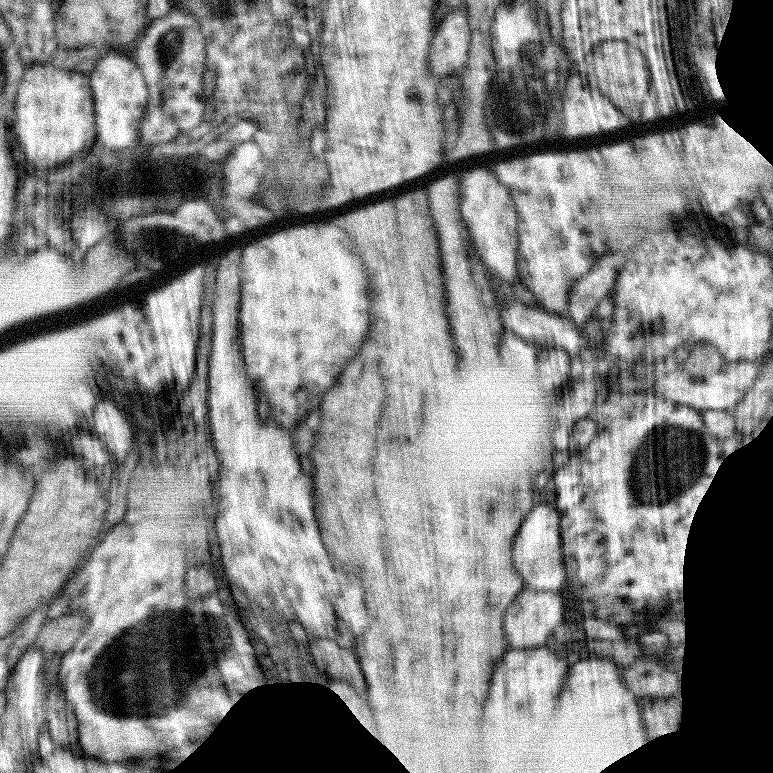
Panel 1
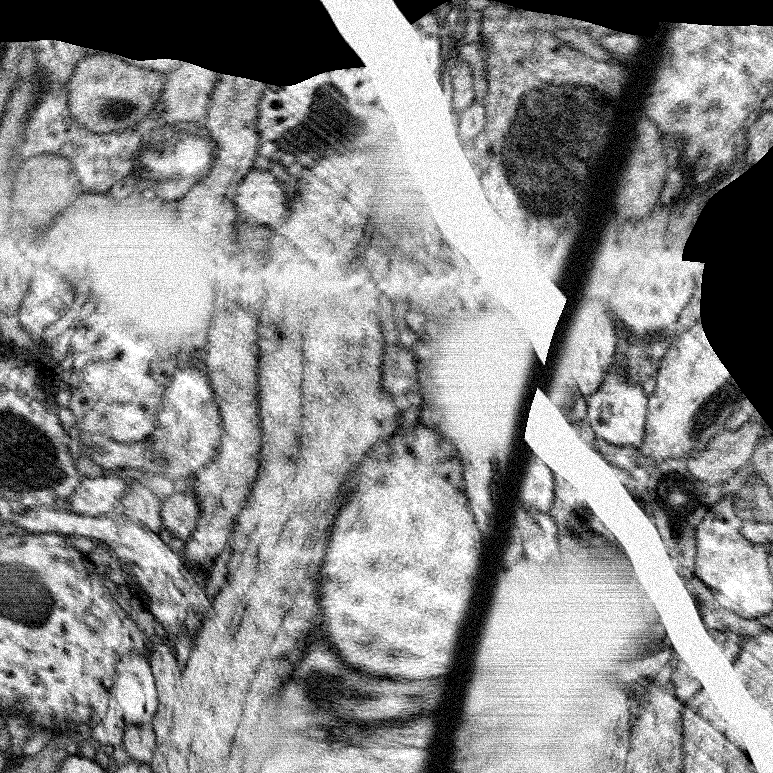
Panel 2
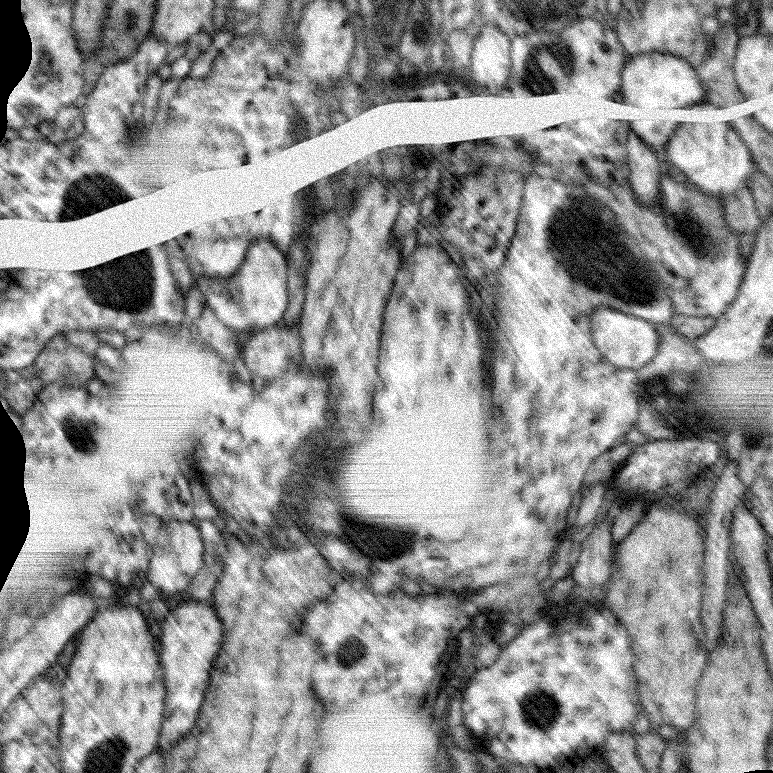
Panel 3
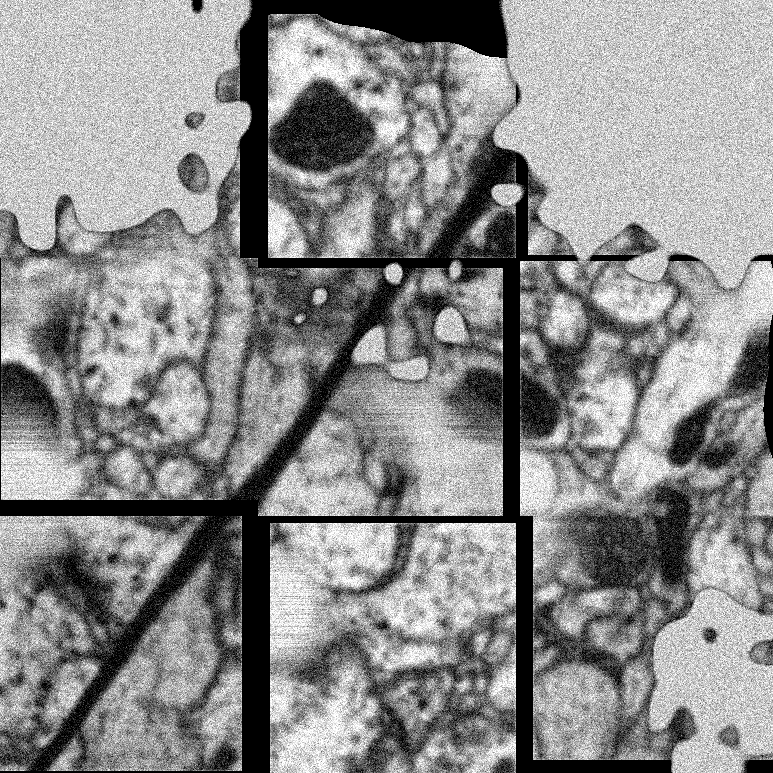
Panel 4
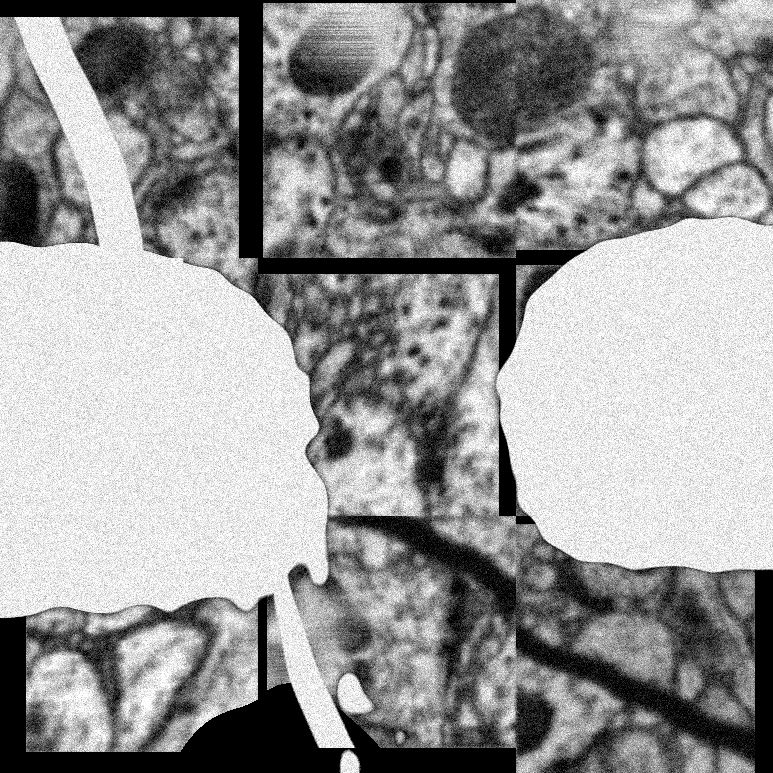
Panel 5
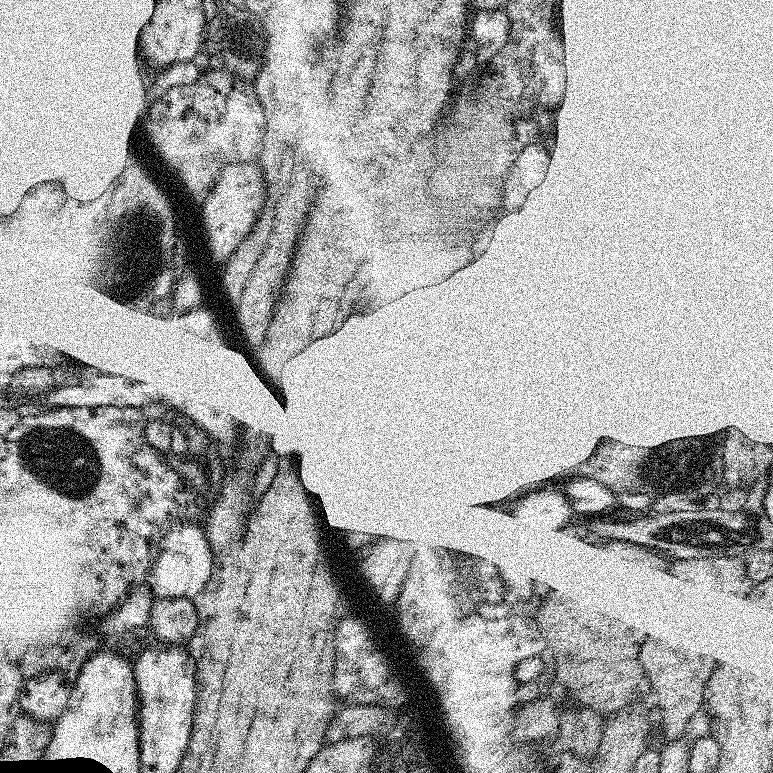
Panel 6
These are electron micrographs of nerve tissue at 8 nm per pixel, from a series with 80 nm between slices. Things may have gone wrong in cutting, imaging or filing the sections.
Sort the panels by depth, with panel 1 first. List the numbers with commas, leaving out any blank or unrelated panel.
1, 6, 2, 4, 3, 5

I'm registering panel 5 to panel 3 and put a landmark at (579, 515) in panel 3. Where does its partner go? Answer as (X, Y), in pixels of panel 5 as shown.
(527, 586)

